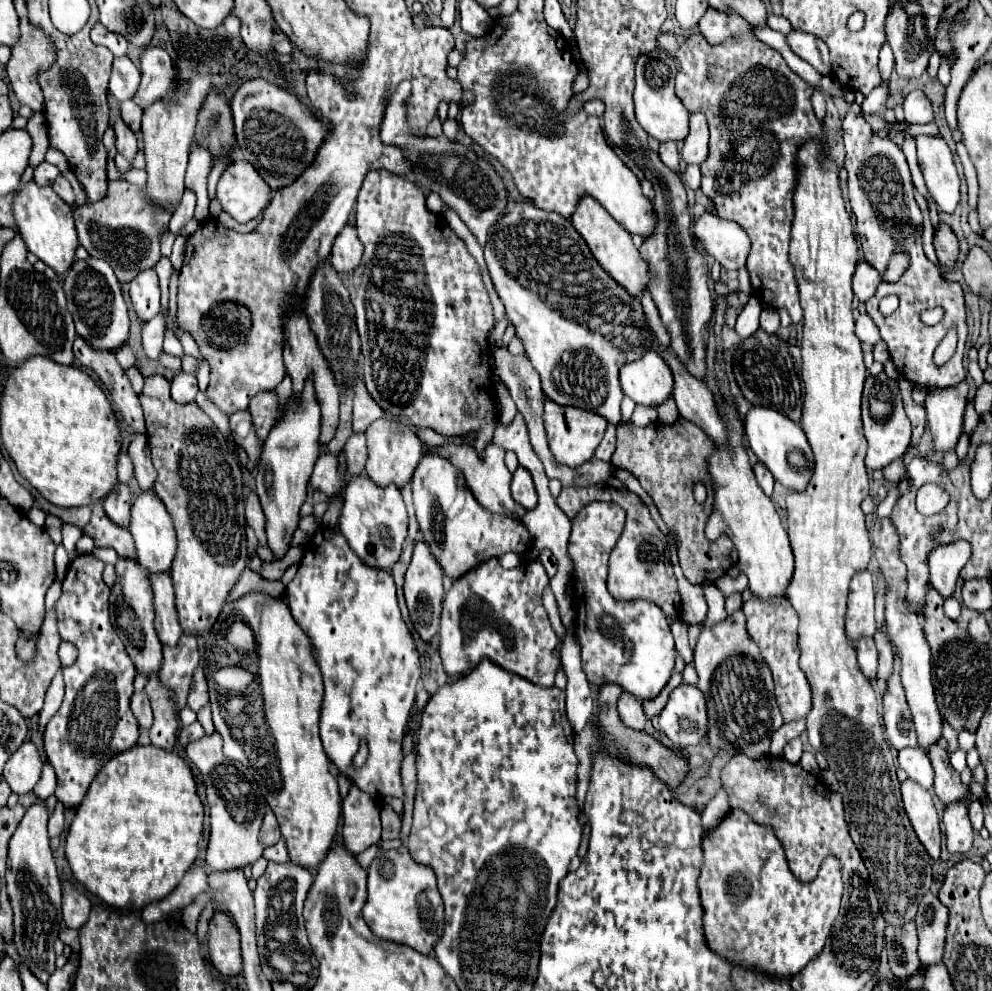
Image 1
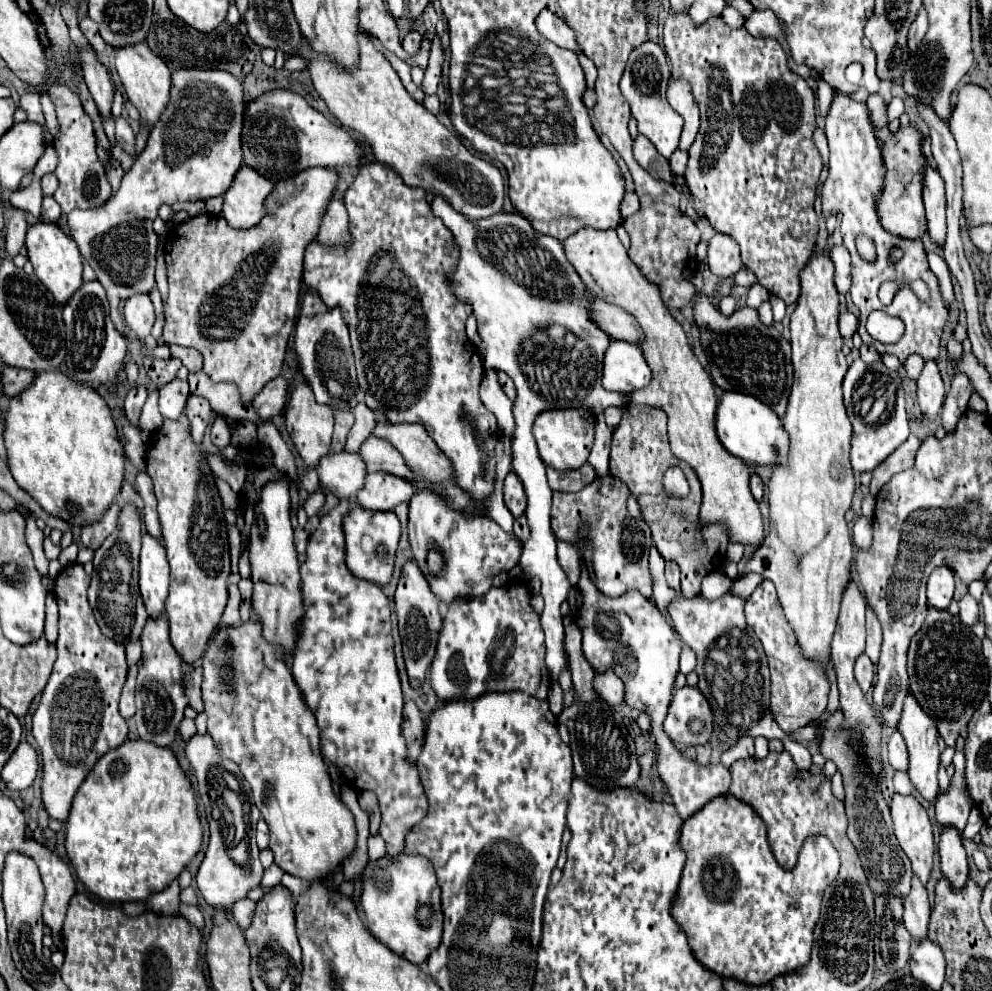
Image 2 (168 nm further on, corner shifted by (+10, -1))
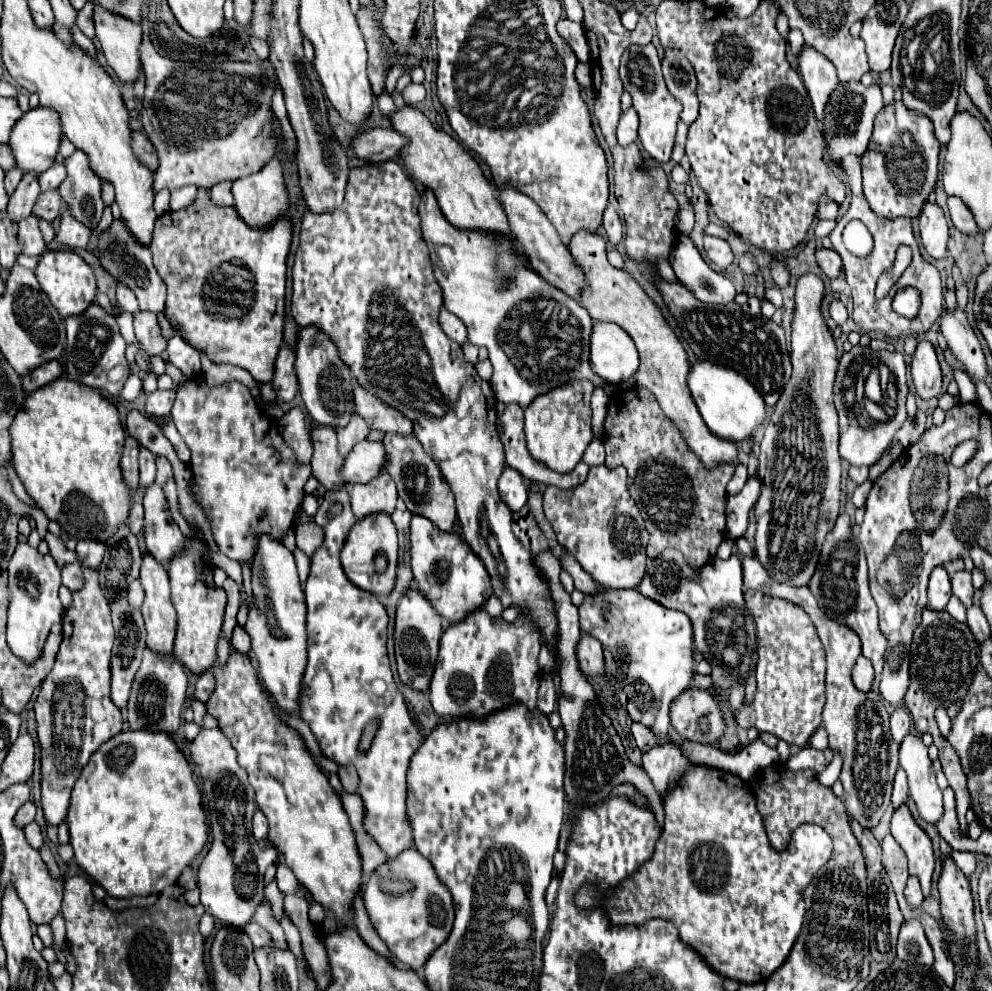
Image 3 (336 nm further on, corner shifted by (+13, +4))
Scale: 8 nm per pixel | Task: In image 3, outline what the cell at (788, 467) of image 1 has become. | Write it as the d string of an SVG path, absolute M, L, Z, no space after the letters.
M697 362L691 366L689 388L707 428L721 440L749 440L765 422L767 406L761 394L743 376L739 376L737 372L729 372L729 368L717 368L715 364Z

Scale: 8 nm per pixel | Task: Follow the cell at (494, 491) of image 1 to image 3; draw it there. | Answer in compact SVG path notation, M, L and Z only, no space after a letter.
M355 386L355 406L357 414L363 416L371 430L397 432L407 436L413 434L413 424L411 420L407 420L407 416L403 416L397 408L381 404L379 398L371 396L371 392L363 390L361 386Z

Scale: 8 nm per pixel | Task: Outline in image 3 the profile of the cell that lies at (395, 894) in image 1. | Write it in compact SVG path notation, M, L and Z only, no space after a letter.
M415 848L401 852L395 866L385 862L371 874L363 888L363 902L373 928L387 944L391 956L411 970L423 968L427 956L447 940L453 926L451 894L447 894L429 860Z

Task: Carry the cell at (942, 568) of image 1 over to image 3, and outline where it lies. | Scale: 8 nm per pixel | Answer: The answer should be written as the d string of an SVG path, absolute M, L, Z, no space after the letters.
M937 566L929 576L929 606L933 610L945 610L949 598L951 598L951 578L943 566Z

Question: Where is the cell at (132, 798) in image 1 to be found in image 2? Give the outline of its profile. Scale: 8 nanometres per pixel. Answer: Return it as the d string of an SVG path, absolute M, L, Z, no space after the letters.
M138 739L138 741L124 741L120 747L108 751L106 755L100 757L100 761L88 773L86 781L80 785L80 789L78 789L74 801L72 801L72 809L70 809L68 821L66 821L66 851L68 851L70 863L72 863L74 871L76 871L76 875L80 877L80 881L96 897L100 897L104 901L146 901L150 895L160 893L162 889L166 889L180 875L180 871L194 859L194 855L200 851L200 847L202 847L202 825L200 825L198 805L196 805L196 797L194 797L190 779L180 769L176 755L168 747L158 747L158 745L146 743L142 739Z

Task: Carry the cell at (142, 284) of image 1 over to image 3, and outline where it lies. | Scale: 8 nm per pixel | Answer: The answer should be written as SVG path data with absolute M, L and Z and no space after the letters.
M137 310L133 314L133 322L135 322L135 336L143 344L143 348L151 356L161 356L161 352L167 348L167 342L161 336L157 316L153 312Z

